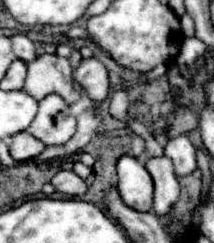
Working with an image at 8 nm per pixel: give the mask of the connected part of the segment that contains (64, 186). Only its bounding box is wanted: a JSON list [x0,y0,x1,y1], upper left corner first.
[51,172,87,196]

